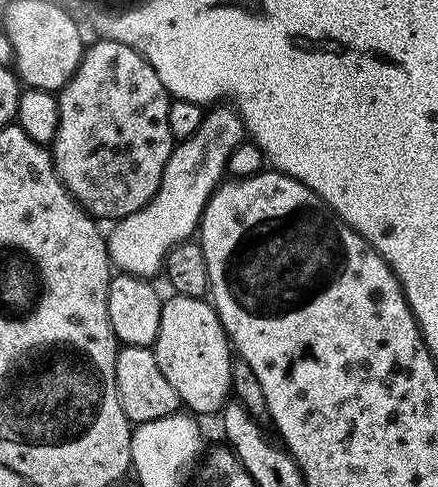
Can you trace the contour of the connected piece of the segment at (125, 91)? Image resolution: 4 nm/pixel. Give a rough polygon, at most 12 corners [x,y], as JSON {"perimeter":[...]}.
{"perimeter":[[131,45],[84,48],[57,95],[57,176],[116,221],[159,189],[171,96]]}

